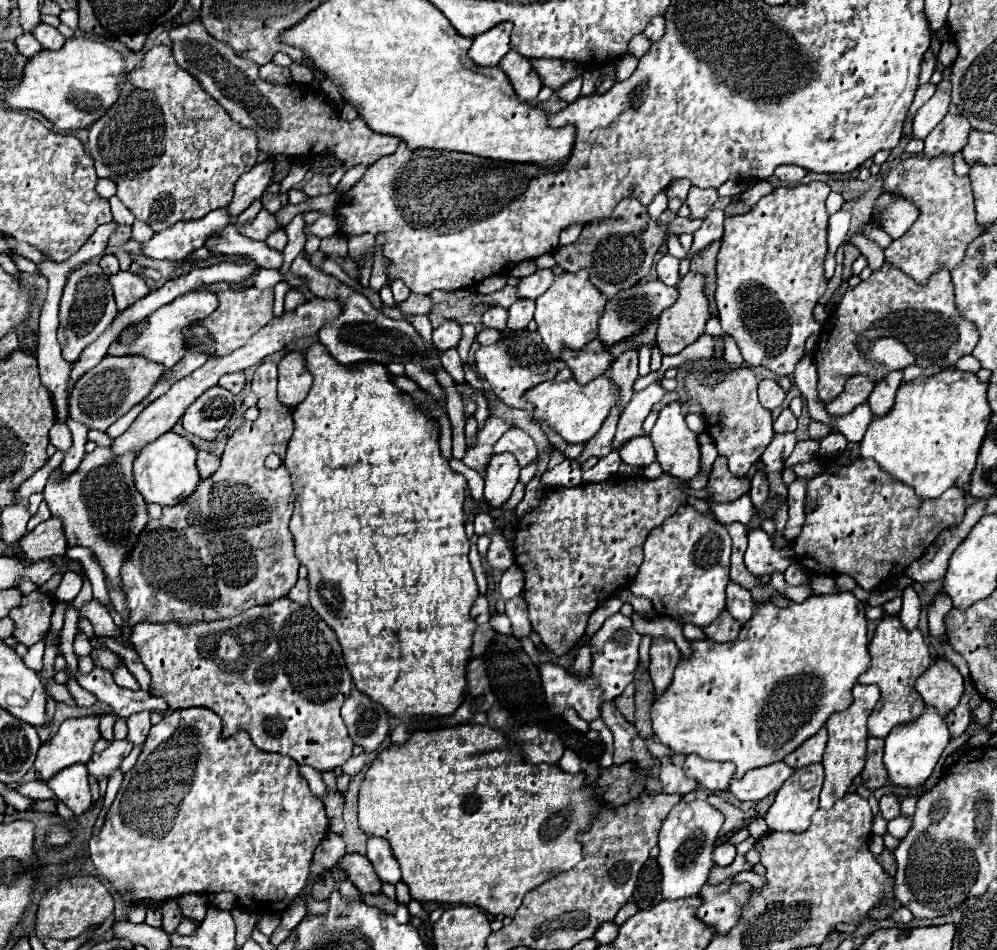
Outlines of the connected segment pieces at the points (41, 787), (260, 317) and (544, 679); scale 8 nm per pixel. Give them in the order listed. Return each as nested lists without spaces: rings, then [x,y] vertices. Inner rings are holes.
[[[32,780],[28,784],[20,784],[18,792],[24,794],[24,796],[30,796],[32,800],[50,800],[50,798],[54,798],[54,792],[44,782],[36,782],[36,780]]]
[[[216,282],[216,284],[208,284],[202,290],[212,292],[218,296],[218,308],[206,316],[204,320],[198,320],[200,326],[206,328],[208,336],[214,340],[214,352],[216,356],[224,356],[228,352],[234,352],[236,348],[244,346],[246,340],[250,336],[254,336],[254,332],[258,332],[262,326],[266,326],[274,314],[272,314],[272,302],[274,302],[274,290],[256,290],[256,288],[248,288],[248,292],[236,292],[232,290],[226,282]]]
[[[620,612],[610,616],[590,640],[592,666],[590,666],[588,678],[584,678],[584,680],[578,678],[576,674],[572,674],[570,670],[552,664],[552,660],[548,660],[548,656],[544,652],[538,652],[538,660],[540,660],[538,672],[540,672],[542,694],[544,694],[544,706],[546,706],[548,714],[562,718],[564,710],[572,708],[586,722],[600,718],[600,706],[604,702],[618,698],[624,692],[624,688],[634,680],[634,672],[638,666],[640,638],[642,636],[632,628],[632,620],[628,616],[624,616]]]

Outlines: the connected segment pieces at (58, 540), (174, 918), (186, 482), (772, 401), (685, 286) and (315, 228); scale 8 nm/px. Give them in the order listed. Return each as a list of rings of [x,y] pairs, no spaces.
[[[50,518],[38,524],[32,532],[28,532],[20,540],[20,550],[28,560],[34,560],[34,562],[42,558],[52,558],[52,556],[64,556],[66,536],[64,536],[62,520]]]
[[[170,900],[170,902],[162,904],[160,908],[162,908],[162,914],[164,914],[164,926],[162,926],[162,928],[164,928],[168,934],[176,932],[176,926],[178,926],[178,924],[180,924],[180,920],[182,920],[178,904],[176,904],[174,900]]]
[[[166,432],[164,436],[156,438],[148,446],[144,446],[134,460],[134,478],[136,488],[144,496],[146,502],[156,502],[160,506],[176,506],[194,494],[196,484],[200,482],[200,474],[196,468],[196,454],[198,450],[188,438],[182,438],[174,432]]]
[[[766,378],[766,380],[762,380],[760,386],[758,386],[758,396],[760,396],[760,402],[762,402],[764,408],[774,410],[774,408],[778,408],[778,406],[784,402],[786,392],[778,386],[776,380]]]
[[[688,272],[680,280],[680,284],[678,284],[680,296],[678,296],[676,304],[672,308],[668,308],[668,312],[664,312],[664,316],[660,316],[660,322],[658,322],[656,342],[658,342],[658,348],[664,356],[682,352],[688,344],[694,344],[704,334],[704,326],[706,326],[706,320],[710,318],[710,314],[708,314],[708,298],[704,296],[702,290],[704,290],[704,276],[702,274]]]
[[[320,216],[316,222],[312,222],[308,226],[308,232],[306,234],[314,234],[318,238],[326,238],[326,236],[334,236],[338,234],[340,226],[338,226],[338,218],[336,216]]]

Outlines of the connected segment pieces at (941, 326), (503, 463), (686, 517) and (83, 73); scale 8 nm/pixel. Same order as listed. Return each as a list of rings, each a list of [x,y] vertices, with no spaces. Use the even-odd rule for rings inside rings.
[[[884,262],[884,266],[880,270],[874,270],[868,280],[862,280],[856,288],[846,290],[836,312],[822,326],[814,358],[818,366],[818,396],[824,404],[828,404],[828,400],[836,398],[842,392],[846,380],[854,374],[866,374],[872,382],[880,382],[890,372],[904,370],[912,364],[920,368],[954,366],[962,356],[972,354],[978,340],[980,334],[976,326],[958,314],[954,300],[954,284],[946,268],[938,268],[928,278],[928,284],[918,284],[900,268]]]
[[[494,454],[486,470],[484,498],[492,508],[500,508],[512,494],[518,482],[520,466],[512,454]]]
[[[690,504],[680,506],[644,542],[644,562],[630,584],[636,596],[646,596],[658,616],[668,616],[680,624],[706,628],[726,608],[726,586],[730,582],[732,540],[726,528],[700,514]]]
[[[70,38],[70,40],[66,40],[64,48],[56,50],[56,52],[44,50],[44,52],[36,54],[34,58],[30,58],[24,68],[24,76],[22,76],[20,84],[16,88],[8,88],[4,92],[4,102],[6,102],[6,106],[16,108],[16,110],[34,110],[34,112],[42,114],[46,120],[50,120],[60,130],[90,128],[90,124],[100,120],[100,116],[104,116],[112,108],[112,104],[118,100],[120,86],[128,80],[126,74],[128,74],[128,70],[124,66],[124,58],[114,48],[108,48],[102,42],[94,42],[88,38]]]

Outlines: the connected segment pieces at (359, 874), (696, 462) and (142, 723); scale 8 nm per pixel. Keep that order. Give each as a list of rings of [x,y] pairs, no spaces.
[[[346,854],[340,860],[342,868],[348,872],[348,880],[354,882],[354,886],[362,894],[382,894],[382,882],[374,872],[374,866],[366,856],[360,854]]]
[[[678,402],[666,406],[660,410],[660,416],[650,432],[650,438],[656,448],[656,458],[662,466],[662,470],[678,480],[690,480],[700,474],[700,444],[698,434],[692,432],[684,422],[684,412]]]
[[[136,712],[132,714],[128,720],[128,738],[134,742],[134,744],[142,744],[148,736],[148,730],[150,730],[150,712]]]

